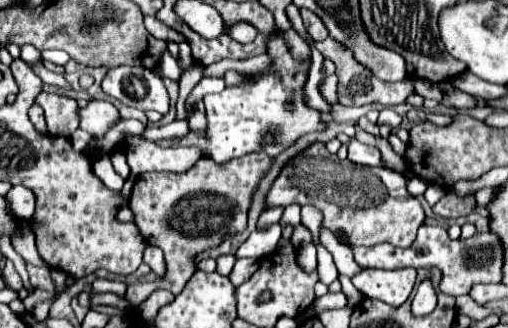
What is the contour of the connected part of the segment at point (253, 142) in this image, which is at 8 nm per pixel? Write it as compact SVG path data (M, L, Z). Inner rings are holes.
M279 35L269 41L267 53L277 63L277 69L273 73L257 77L255 83L251 83L249 87L227 87L223 93L207 95L203 99L207 111L207 129L203 133L189 131L185 137L159 139L155 143L163 149L175 149L177 145L197 145L201 147L201 151L209 153L213 161L225 163L233 157L241 157L251 151L265 151L269 157L275 157L299 135L309 131L321 131L325 125L317 109L307 107L301 101L299 93L307 81L311 61L295 61Z

